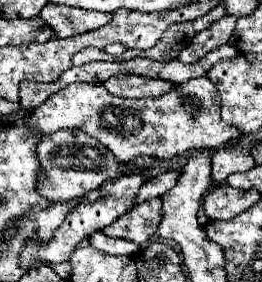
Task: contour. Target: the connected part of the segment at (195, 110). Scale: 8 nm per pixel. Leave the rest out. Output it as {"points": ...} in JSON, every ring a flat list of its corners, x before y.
{"points":[[207,77,173,85,171,91,159,99,123,99,111,95,97,83,71,83,33,111,27,127,43,135,65,127,79,127,109,147,121,163,129,163,139,155,173,159,193,149,223,147,235,137,245,137,245,133,223,123,219,115,219,93]]}

